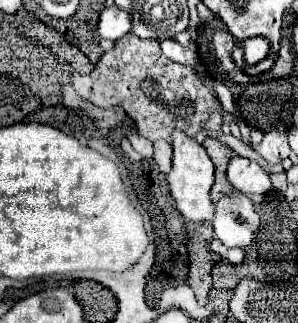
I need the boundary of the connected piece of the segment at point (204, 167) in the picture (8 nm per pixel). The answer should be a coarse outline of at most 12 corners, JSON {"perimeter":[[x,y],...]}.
{"perimeter":[[173,132],[167,174],[179,212],[211,220],[215,168],[205,148]]}

